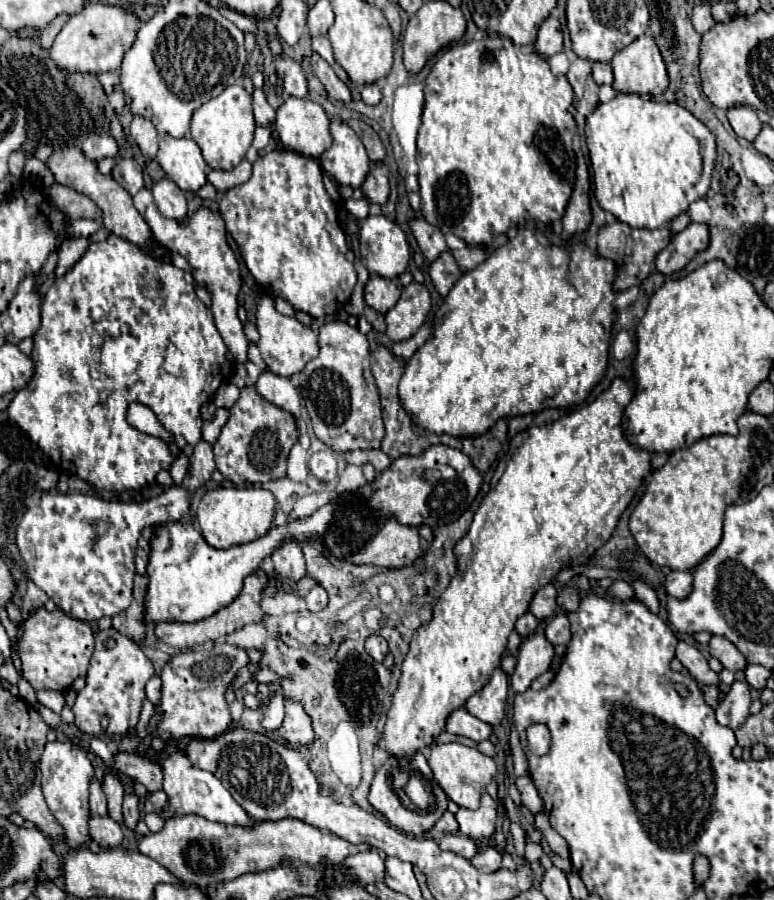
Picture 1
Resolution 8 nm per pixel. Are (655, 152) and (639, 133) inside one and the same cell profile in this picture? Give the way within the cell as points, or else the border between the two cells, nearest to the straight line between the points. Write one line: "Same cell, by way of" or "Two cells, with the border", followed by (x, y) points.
Same cell, by way of (642, 148)

